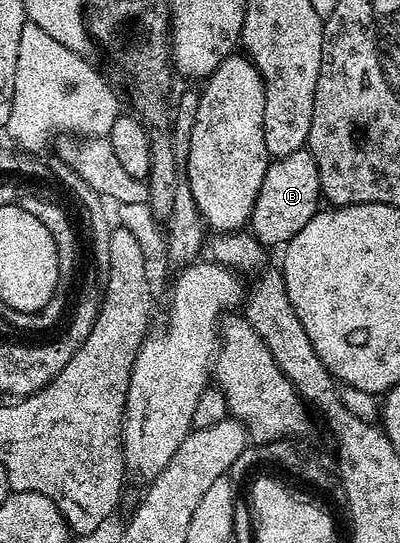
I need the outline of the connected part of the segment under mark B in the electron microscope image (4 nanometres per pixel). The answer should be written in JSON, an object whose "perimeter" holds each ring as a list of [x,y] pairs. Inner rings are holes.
{"perimeter":[[[308,149],[285,155],[283,159],[267,162],[264,181],[260,193],[256,193],[256,203],[250,214],[248,230],[267,249],[281,248],[290,242],[320,209],[323,202],[320,189],[320,169]]]}

